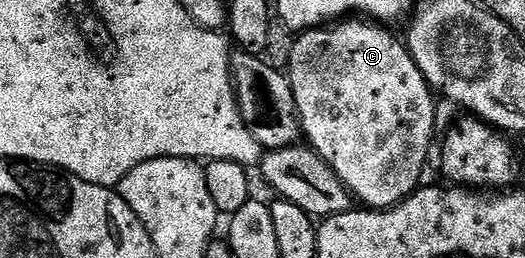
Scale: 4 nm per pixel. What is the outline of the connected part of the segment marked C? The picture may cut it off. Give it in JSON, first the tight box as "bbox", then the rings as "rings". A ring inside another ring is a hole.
{"bbox":[287,20,439,210],"rings":[[[341,20],[298,33],[287,71],[304,141],[343,180],[362,207],[375,210],[398,206],[422,185],[421,173],[429,162],[433,129],[439,126],[438,103],[433,102],[435,94],[429,81],[419,72],[408,45],[385,30],[373,20]]]}

